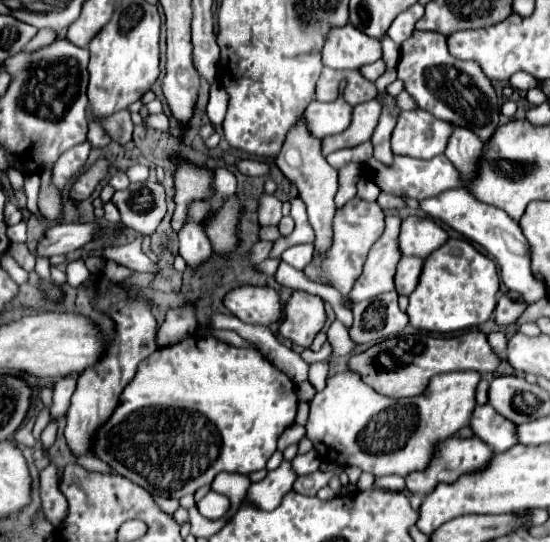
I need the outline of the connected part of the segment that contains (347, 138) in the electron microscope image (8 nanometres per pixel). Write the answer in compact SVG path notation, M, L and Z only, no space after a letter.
M376 99L356 105L350 127L344 133L322 139L324 155L328 155L330 151L336 151L336 149L342 149L342 147L356 147L360 143L370 141L376 125L380 121L380 115L382 115L382 105Z

